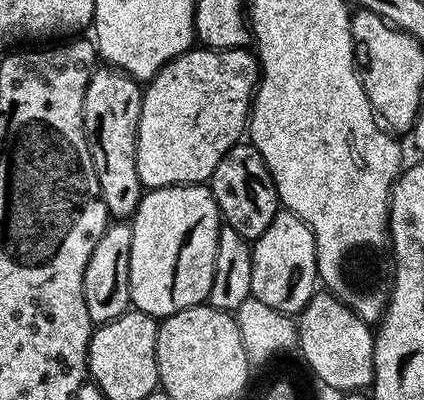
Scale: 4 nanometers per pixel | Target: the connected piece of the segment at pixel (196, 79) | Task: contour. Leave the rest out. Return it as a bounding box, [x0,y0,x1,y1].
[136,47,259,190]

